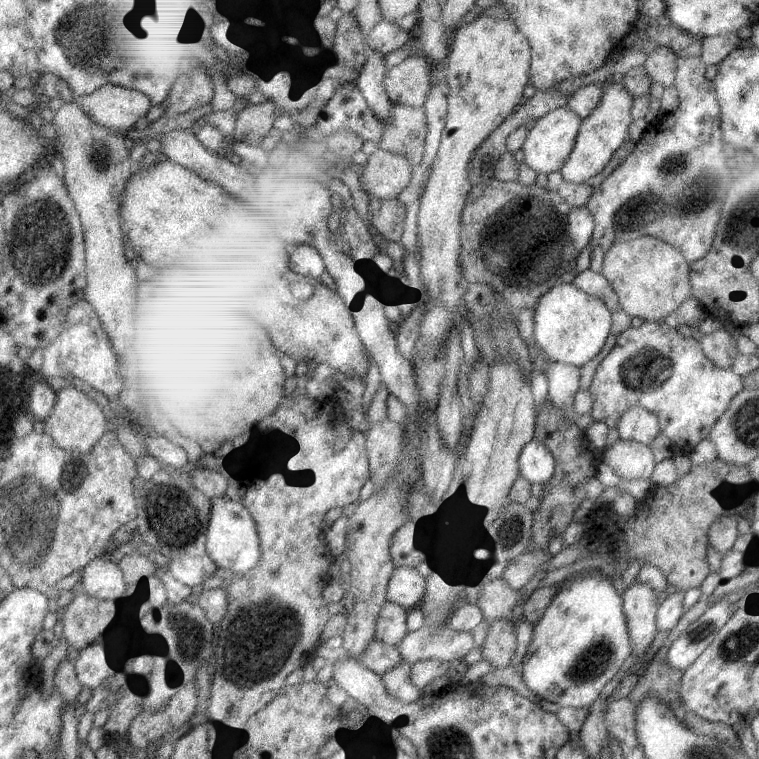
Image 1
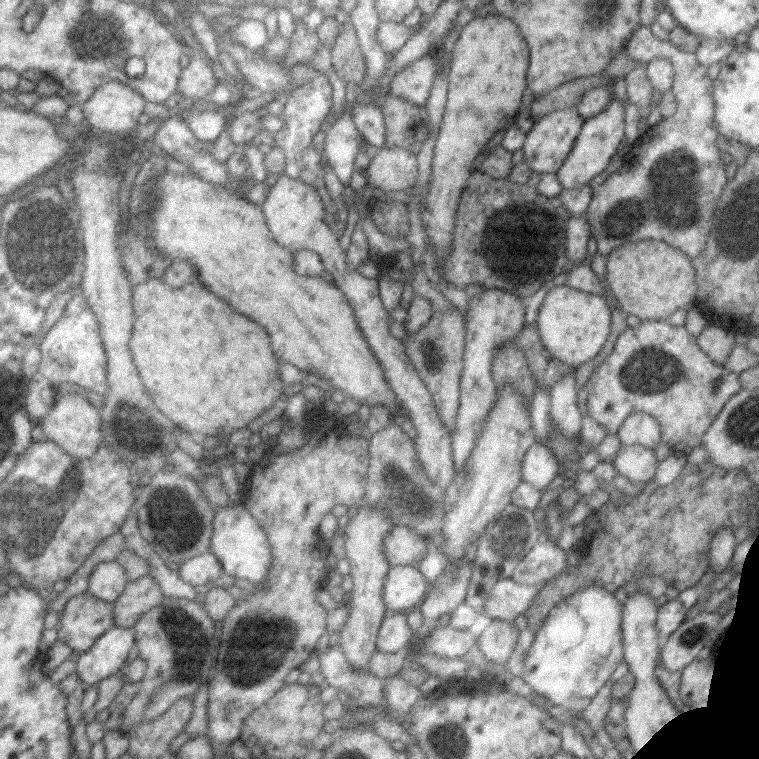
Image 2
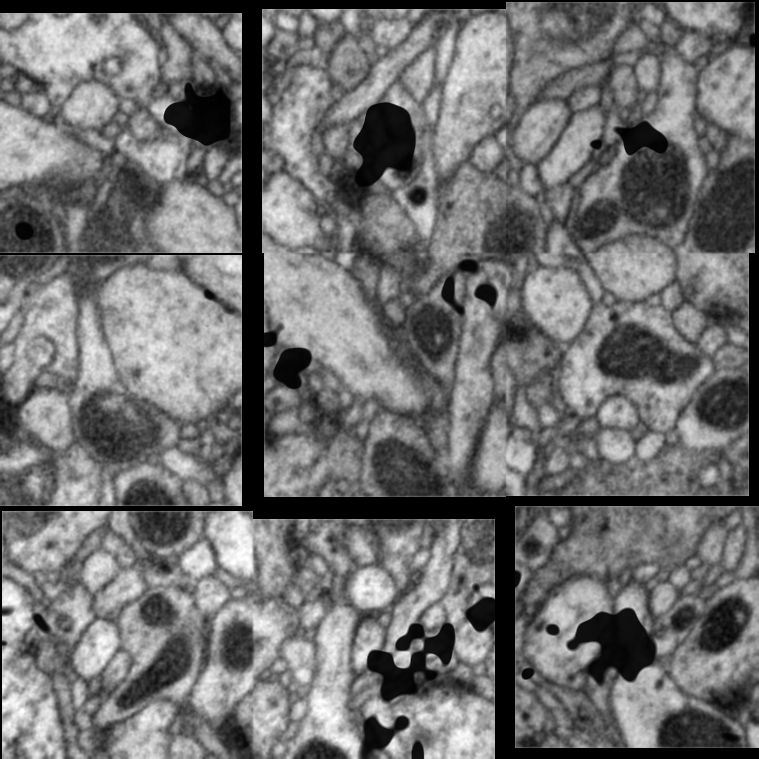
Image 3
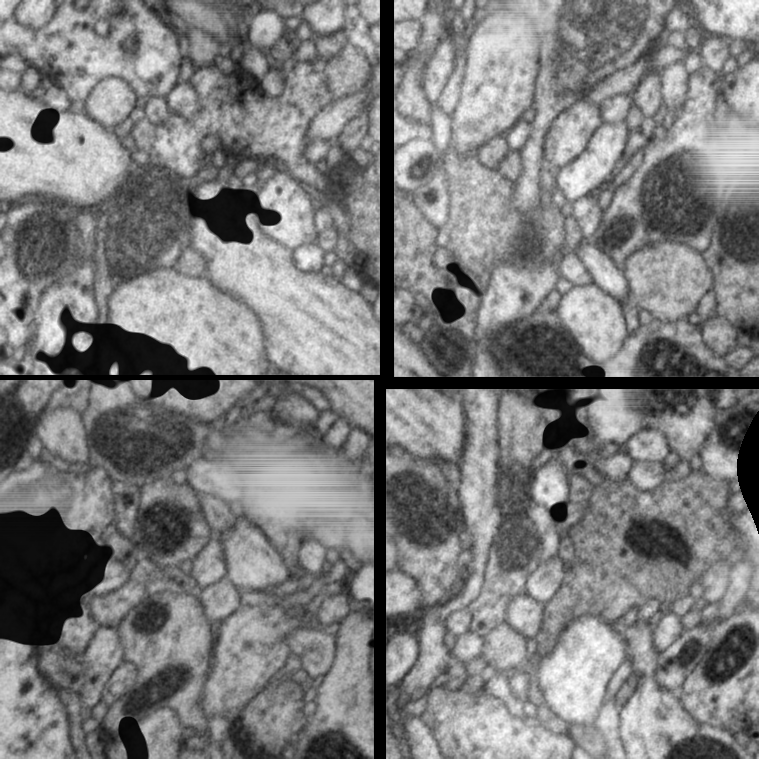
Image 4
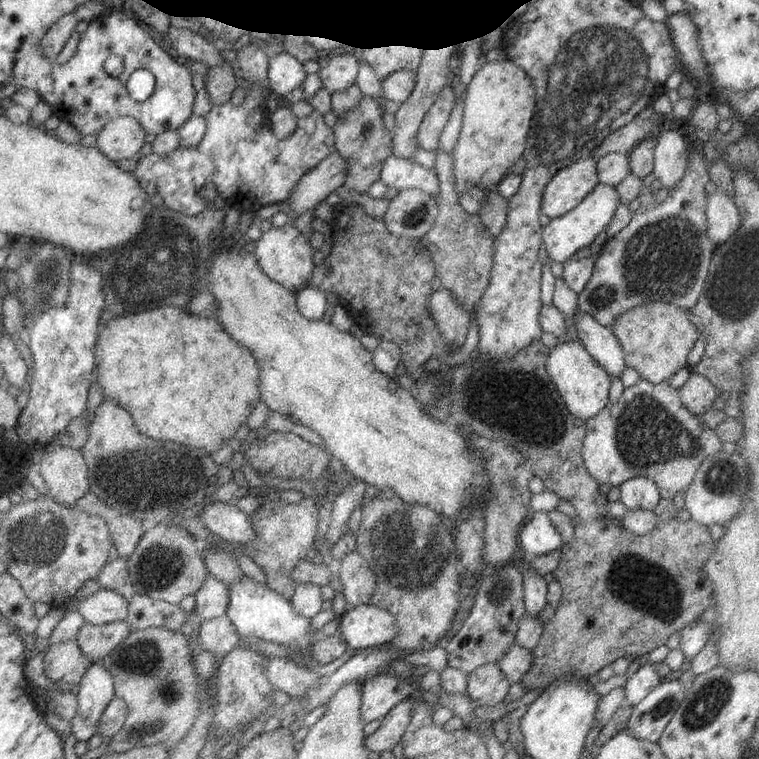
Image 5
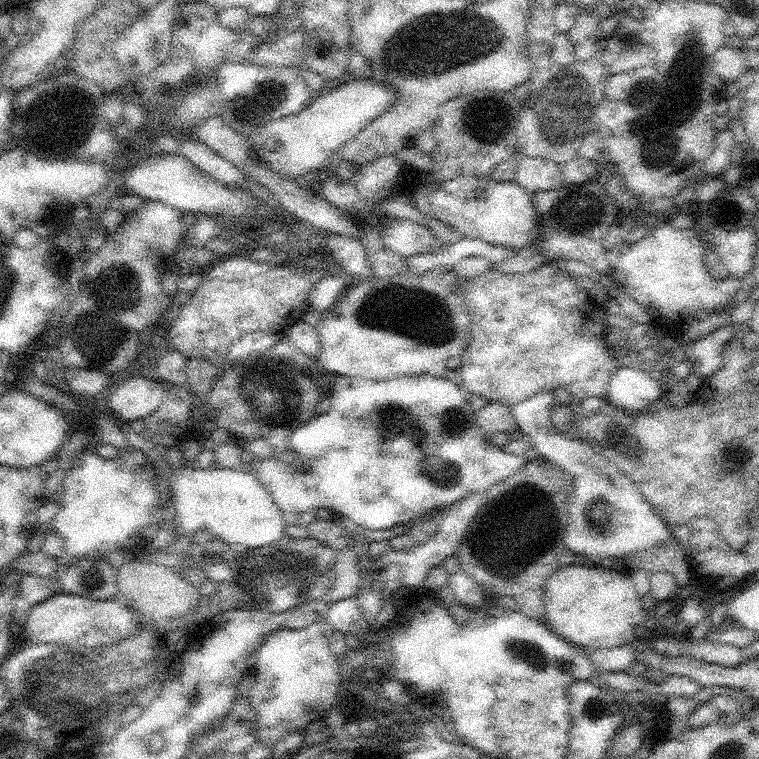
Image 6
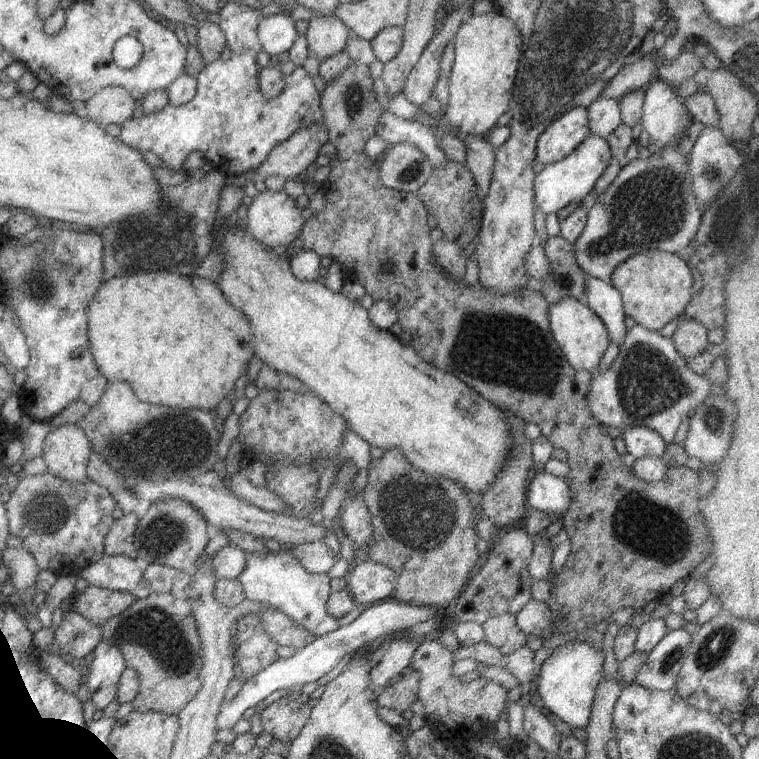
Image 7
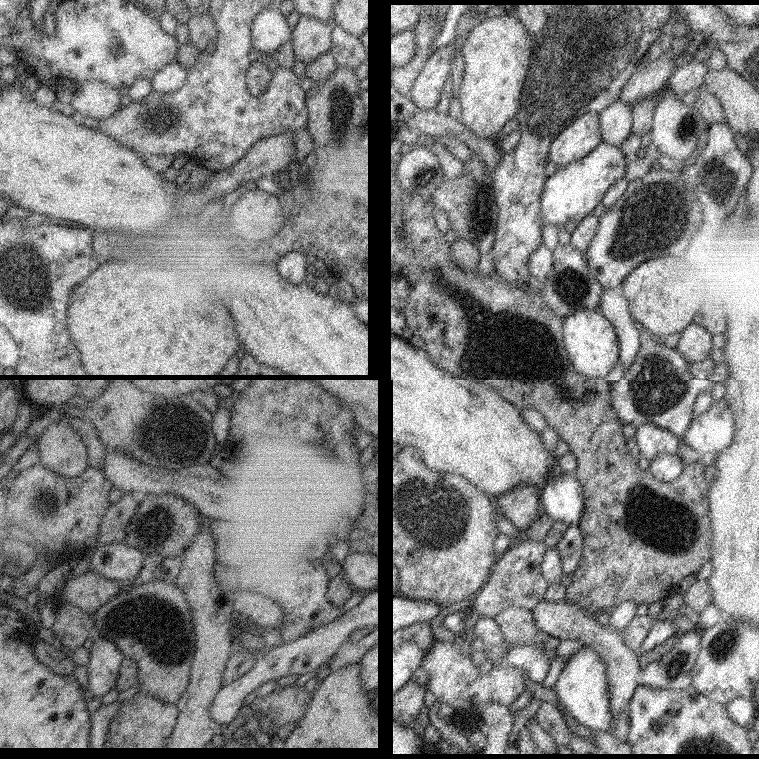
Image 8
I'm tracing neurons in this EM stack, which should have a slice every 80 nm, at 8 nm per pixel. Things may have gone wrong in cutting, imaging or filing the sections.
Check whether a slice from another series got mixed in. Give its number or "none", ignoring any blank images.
6

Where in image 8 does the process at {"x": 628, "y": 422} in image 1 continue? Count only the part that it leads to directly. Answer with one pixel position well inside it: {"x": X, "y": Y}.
{"x": 654, "y": 441}

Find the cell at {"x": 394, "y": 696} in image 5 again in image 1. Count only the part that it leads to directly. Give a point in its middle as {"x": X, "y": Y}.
{"x": 390, "y": 625}

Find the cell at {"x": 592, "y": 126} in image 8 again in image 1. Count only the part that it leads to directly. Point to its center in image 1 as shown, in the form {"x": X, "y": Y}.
{"x": 547, "y": 146}

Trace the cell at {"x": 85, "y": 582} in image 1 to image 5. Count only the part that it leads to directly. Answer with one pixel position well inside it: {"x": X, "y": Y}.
{"x": 104, "y": 607}

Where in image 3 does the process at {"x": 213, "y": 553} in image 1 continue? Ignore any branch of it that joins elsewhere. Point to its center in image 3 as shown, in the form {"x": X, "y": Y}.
{"x": 239, "y": 546}

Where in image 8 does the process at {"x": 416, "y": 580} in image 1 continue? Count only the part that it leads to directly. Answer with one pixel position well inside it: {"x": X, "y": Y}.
{"x": 364, "y": 571}

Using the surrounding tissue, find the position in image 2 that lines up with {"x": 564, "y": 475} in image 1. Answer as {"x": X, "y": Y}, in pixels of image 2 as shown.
{"x": 564, "y": 475}

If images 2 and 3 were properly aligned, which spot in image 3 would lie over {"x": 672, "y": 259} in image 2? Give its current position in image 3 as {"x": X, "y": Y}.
{"x": 657, "y": 252}

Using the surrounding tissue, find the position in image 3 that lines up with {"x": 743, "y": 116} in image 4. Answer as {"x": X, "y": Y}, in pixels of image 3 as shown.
{"x": 715, "y": 112}

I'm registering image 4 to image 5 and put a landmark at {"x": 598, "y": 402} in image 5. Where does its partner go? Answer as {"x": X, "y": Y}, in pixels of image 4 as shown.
{"x": 613, "y": 346}

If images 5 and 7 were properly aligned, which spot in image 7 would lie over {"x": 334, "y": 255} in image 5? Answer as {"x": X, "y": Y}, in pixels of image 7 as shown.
{"x": 329, "y": 213}

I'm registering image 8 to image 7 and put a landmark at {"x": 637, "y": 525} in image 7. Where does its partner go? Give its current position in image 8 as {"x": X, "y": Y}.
{"x": 650, "y": 520}

